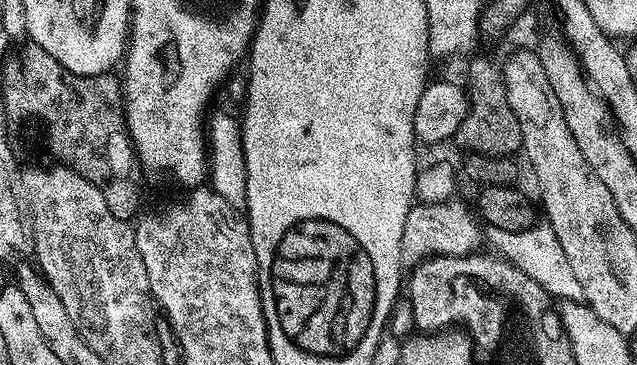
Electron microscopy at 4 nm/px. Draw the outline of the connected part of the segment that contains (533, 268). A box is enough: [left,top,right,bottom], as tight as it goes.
[486,223,583,301]

